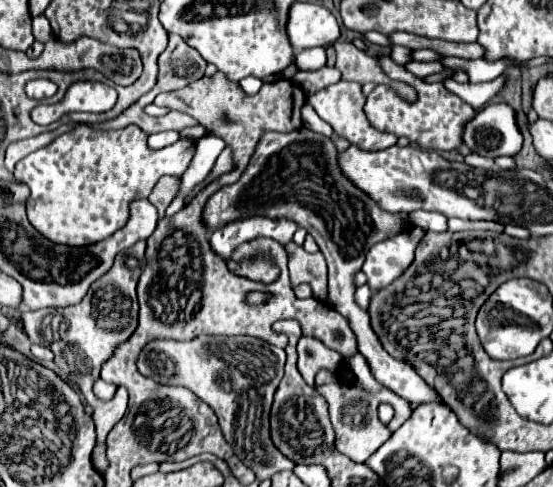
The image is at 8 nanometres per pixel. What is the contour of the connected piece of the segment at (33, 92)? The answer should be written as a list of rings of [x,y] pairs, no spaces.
[[[39,78],[28,82],[25,91],[29,97],[42,100],[53,96],[57,92],[57,85],[47,79]]]

